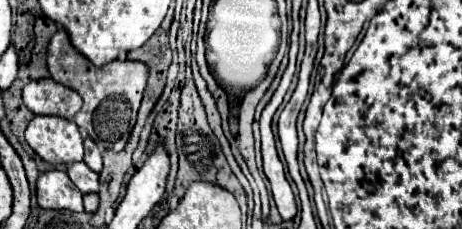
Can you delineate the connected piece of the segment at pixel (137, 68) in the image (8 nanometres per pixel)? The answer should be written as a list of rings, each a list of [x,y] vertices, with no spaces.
[[[59,29],[49,41],[47,65],[51,77],[57,83],[77,91],[83,97],[83,107],[75,115],[75,123],[89,133],[89,137],[99,145],[101,151],[103,149],[121,151],[131,135],[131,129],[137,119],[137,109],[143,99],[143,91],[149,77],[147,63],[131,61],[131,59],[123,59],[123,61],[115,59],[103,67],[95,67],[85,55],[81,55],[73,47],[67,31]]]

